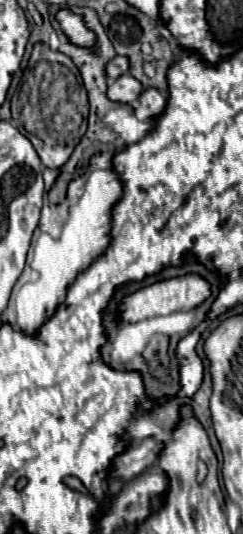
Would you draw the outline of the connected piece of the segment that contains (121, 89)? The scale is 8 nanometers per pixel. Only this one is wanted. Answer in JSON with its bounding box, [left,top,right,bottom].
[108,75,144,105]

